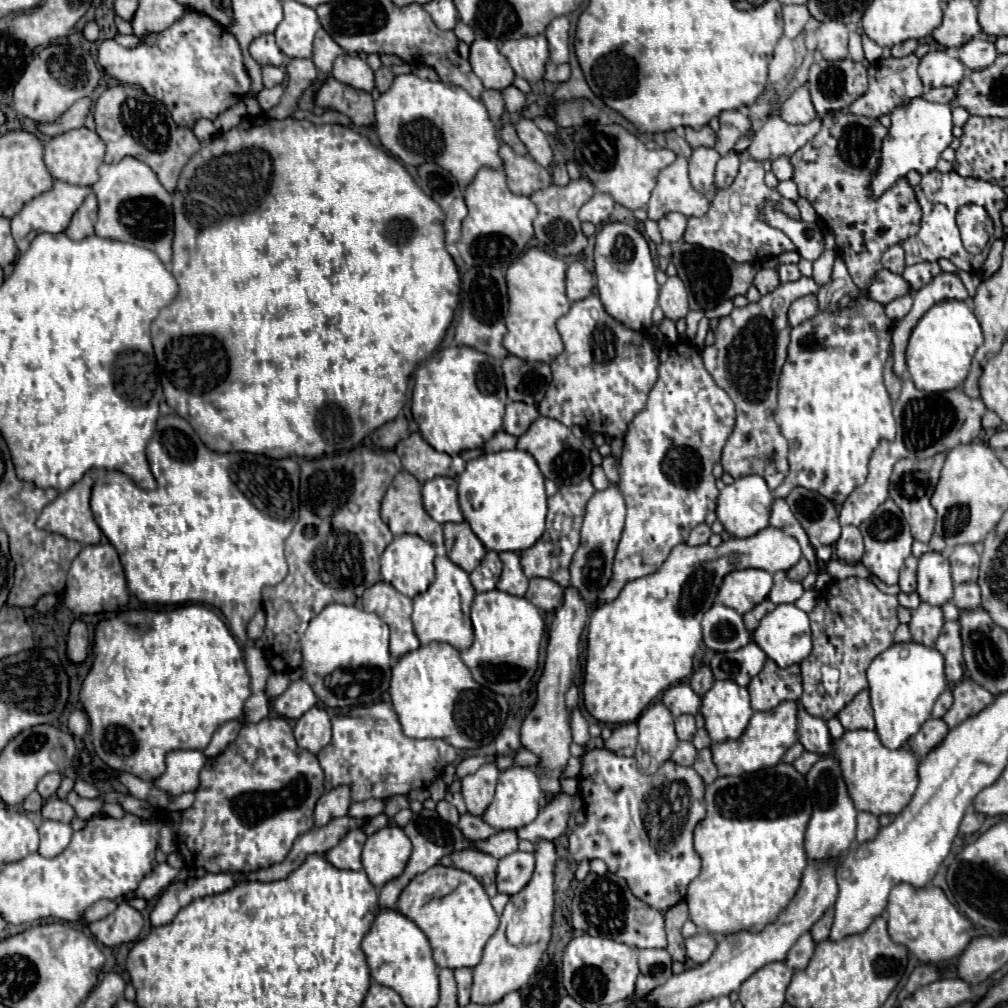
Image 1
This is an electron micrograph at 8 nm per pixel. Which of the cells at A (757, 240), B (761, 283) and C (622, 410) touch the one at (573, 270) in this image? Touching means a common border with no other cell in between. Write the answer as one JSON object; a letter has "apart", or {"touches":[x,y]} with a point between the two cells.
{"A":"apart","B":"apart","C":{"touches":[583,298]}}

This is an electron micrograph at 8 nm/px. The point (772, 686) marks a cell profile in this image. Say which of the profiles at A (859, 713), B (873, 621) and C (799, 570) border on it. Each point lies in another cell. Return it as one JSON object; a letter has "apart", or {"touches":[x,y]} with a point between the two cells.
{"A":"apart","B":{"touches":[801,682]},"C":"apart"}

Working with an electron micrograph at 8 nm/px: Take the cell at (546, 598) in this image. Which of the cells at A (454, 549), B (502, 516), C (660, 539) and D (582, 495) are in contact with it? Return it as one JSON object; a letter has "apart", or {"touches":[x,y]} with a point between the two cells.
{"A":"apart","B":"apart","C":"apart","D":{"touches":[549,579]}}

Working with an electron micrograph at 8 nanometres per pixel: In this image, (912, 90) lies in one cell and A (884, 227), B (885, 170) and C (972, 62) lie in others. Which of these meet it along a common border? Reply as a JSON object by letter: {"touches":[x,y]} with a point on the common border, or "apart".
{"A":{"touches":[860,114]},"B":{"touches":[903,103]},"C":"apart"}

